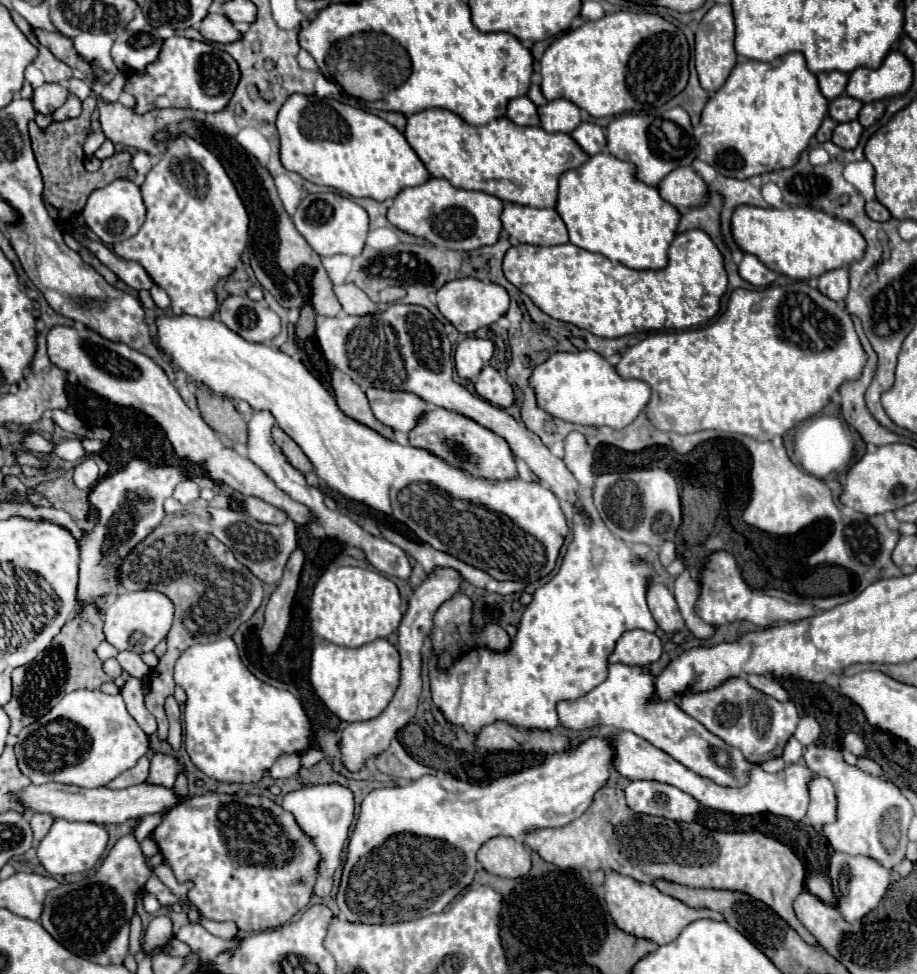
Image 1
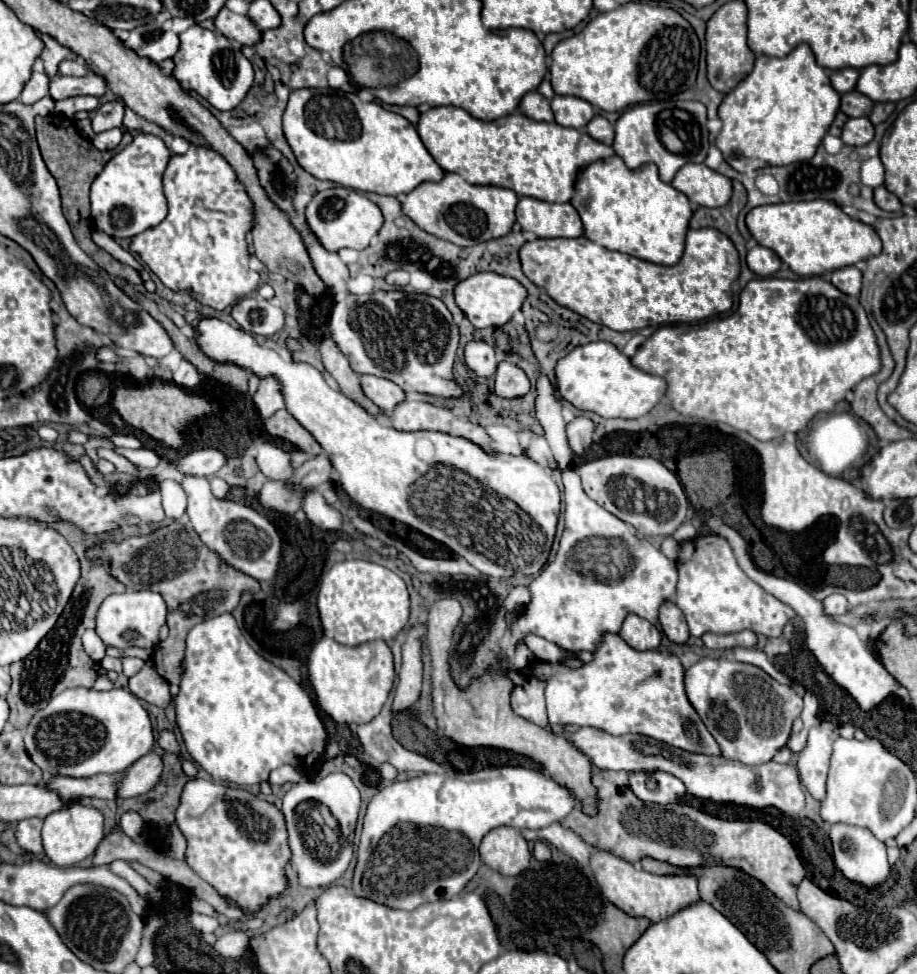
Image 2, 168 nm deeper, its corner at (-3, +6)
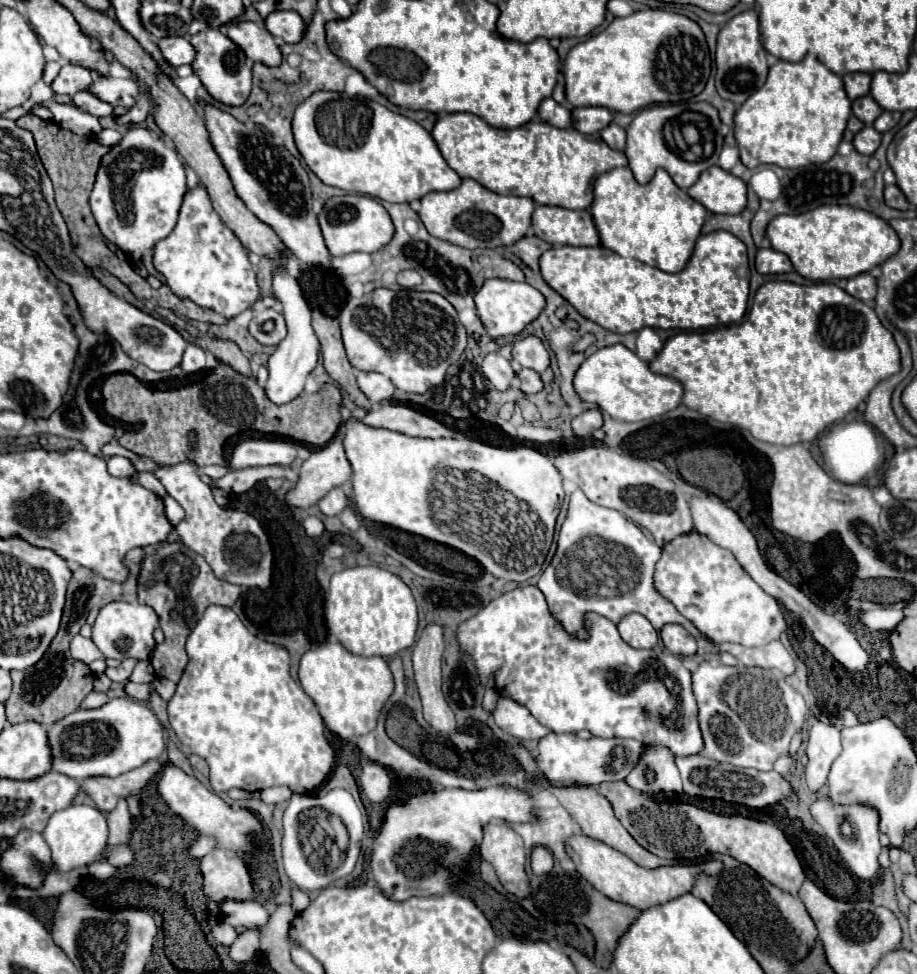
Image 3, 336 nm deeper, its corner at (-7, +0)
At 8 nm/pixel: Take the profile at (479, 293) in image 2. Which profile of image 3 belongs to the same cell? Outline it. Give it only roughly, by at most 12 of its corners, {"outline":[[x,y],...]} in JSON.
{"outline":[[491,278],[475,296],[489,336],[519,334],[545,298],[527,282]]}

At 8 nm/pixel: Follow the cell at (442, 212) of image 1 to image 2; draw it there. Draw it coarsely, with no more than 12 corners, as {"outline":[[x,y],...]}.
{"outline":[[447,172],[403,200],[425,232],[475,246],[511,232],[519,196]]}

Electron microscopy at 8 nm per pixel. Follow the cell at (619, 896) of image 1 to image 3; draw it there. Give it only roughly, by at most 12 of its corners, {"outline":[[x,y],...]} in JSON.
{"outline":[[589,836],[567,840],[579,874],[637,910],[721,872],[719,860],[647,870]]}

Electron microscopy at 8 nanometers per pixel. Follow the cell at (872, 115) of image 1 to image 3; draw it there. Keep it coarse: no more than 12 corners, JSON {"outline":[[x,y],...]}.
{"outline":[[887,110],[875,120],[875,130],[891,130],[899,122],[899,112]]}

